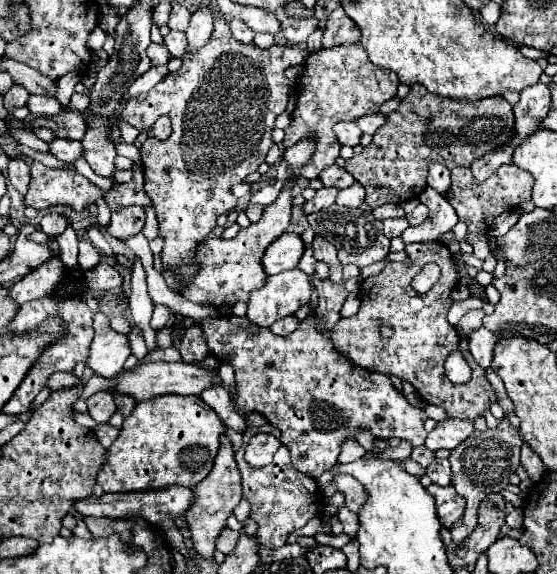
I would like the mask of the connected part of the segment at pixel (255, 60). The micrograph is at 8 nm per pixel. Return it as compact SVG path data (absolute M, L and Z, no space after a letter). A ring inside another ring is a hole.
M216 18L214 34L204 48L192 56L186 56L180 70L168 74L150 92L130 98L124 104L118 120L128 122L138 130L150 128L160 116L168 116L172 120L172 134L166 140L148 138L140 148L140 158L144 164L144 190L156 208L160 236L164 238L162 262L166 266L176 264L184 274L190 274L190 260L194 258L198 244L210 236L216 226L216 218L236 206L236 196L230 192L230 188L244 182L244 178L256 172L266 160L266 154L274 144L274 120L286 110L286 102L294 94L292 82L284 76L284 70L302 64L306 56L308 50L296 44L274 44L266 50L260 50L254 44L240 44L234 40L228 22Z

